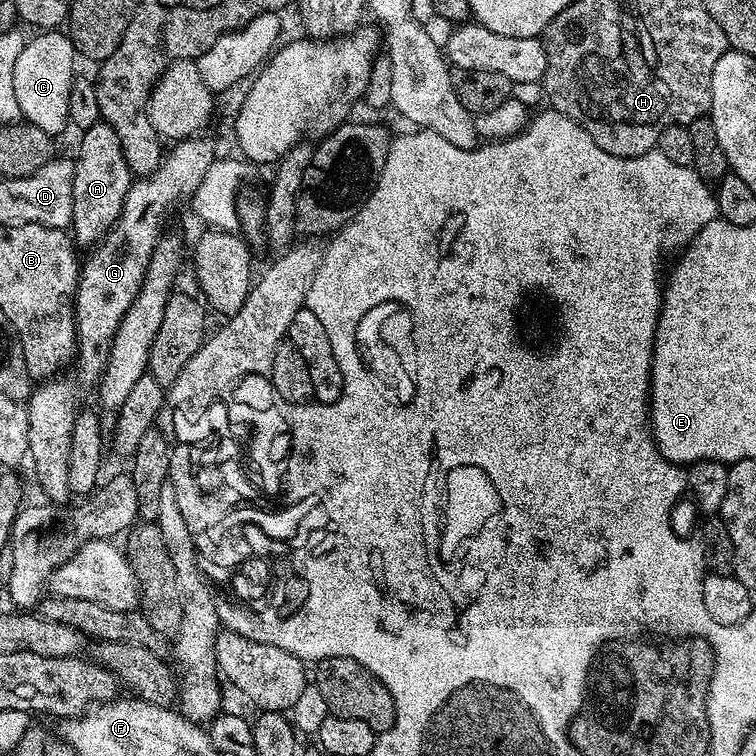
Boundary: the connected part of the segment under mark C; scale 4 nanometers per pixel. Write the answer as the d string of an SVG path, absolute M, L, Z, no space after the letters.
M60 30L43 31L25 43L14 62L14 96L18 101L21 117L29 124L46 130L53 136L69 125L69 96L75 79L74 60L78 58L73 42Z

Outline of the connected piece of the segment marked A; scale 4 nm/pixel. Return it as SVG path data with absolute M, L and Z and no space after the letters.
M106 123L83 129L80 149L74 155L76 173L72 179L74 214L70 225L71 235L81 249L88 250L103 240L105 234L118 222L126 194L133 182L132 171L126 162L118 134Z

